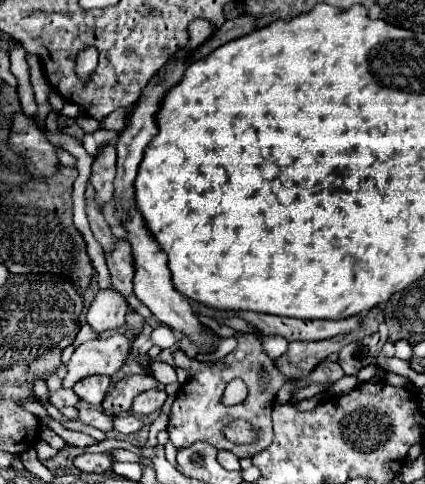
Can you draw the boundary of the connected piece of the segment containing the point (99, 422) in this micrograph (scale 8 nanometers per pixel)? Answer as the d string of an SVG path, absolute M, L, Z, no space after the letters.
M80 408L78 410L78 422L86 424L86 426L94 426L102 432L110 432L112 430L112 416L104 414L98 408Z

